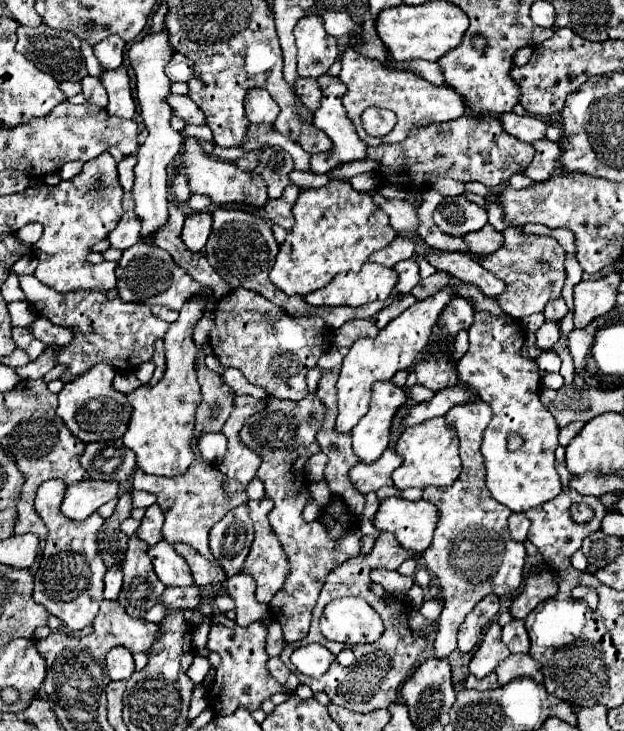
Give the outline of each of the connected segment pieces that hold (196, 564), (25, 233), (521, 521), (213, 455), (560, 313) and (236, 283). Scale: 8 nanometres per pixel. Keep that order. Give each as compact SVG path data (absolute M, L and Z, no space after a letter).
M174 544L174 548L180 556L184 556L188 566L192 568L192 576L194 576L196 586L204 588L204 586L210 586L210 584L222 584L226 580L224 570L218 564L208 562L202 554L194 552L194 548L190 548L186 544Z
M32 222L22 227L22 230L18 230L16 232L16 236L24 242L24 244L28 244L28 246L32 246L32 244L36 244L38 240L40 240L40 236L43 233L43 226L39 222Z
M512 512L510 516L510 534L514 540L524 542L528 536L528 528L530 528L530 520L526 520L526 516L522 512Z
M202 434L198 440L198 448L208 462L216 462L226 454L226 436L222 434Z
M562 298L550 300L550 304L546 304L546 308L544 308L546 320L562 320L566 312L568 312L568 306L566 306L566 302Z
M218 208L212 212L214 216L214 228L210 234L210 244L214 242L212 248L212 262L218 262L218 274L222 280L226 280L230 284L230 288L248 288L254 290L262 296L266 296L268 300L274 300L274 304L286 308L286 312L290 312L290 316L308 316L308 314L318 314L326 320L326 324L330 324L332 328L340 328L344 322L352 320L352 318L372 318L382 306L390 304L394 300L394 296L390 296L384 302L372 302L366 306L358 306L358 308L314 308L310 306L302 296L286 296L282 290L274 288L274 284L270 284L270 268L276 260L278 254L278 242L270 242L270 224L266 224L264 220L260 220L258 216L250 214L250 212L242 212L242 210L226 210L226 208Z

